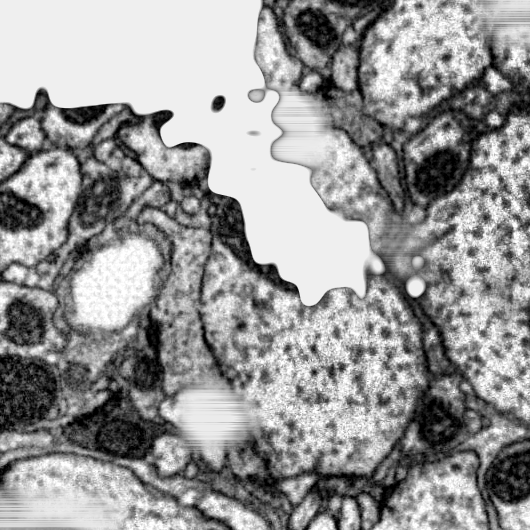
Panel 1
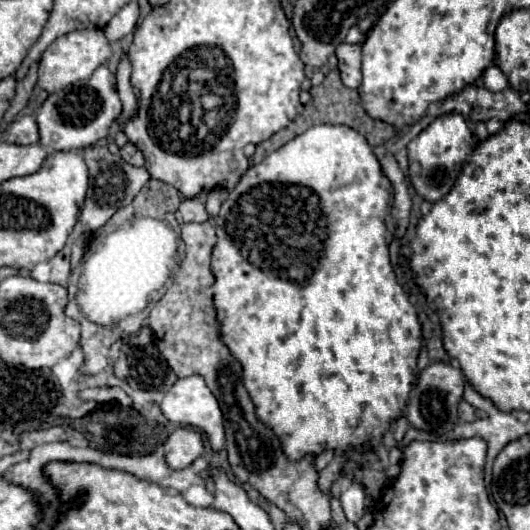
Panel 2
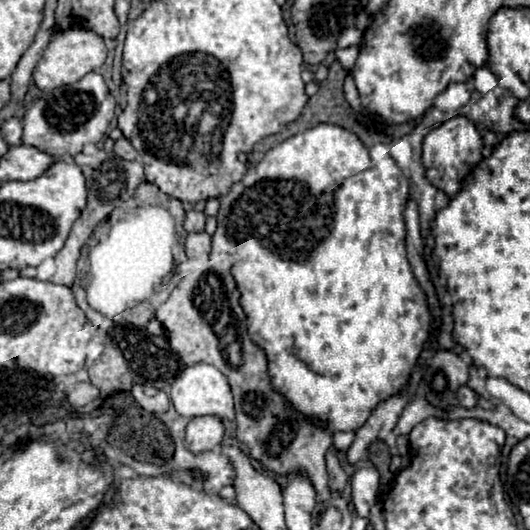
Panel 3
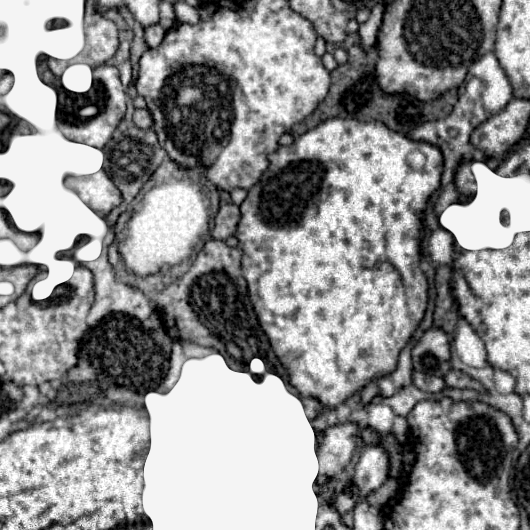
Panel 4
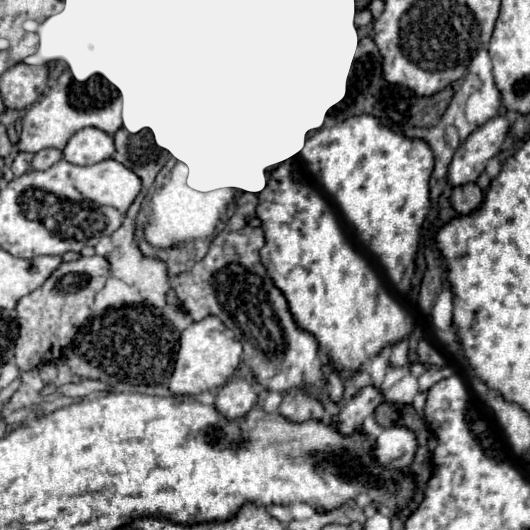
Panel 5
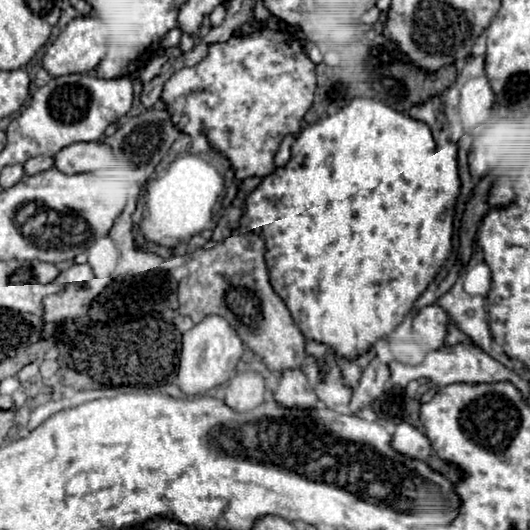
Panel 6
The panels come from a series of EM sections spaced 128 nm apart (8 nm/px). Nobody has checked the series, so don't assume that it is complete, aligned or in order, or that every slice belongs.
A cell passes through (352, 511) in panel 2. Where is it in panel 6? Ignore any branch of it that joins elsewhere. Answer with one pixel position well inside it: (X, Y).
(407, 440)

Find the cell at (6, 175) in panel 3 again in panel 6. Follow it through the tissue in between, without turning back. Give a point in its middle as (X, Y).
(78, 157)

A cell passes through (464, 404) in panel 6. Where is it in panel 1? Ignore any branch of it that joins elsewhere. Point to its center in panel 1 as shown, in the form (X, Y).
(433, 524)

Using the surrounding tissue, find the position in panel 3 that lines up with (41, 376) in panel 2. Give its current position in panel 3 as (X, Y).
(49, 372)

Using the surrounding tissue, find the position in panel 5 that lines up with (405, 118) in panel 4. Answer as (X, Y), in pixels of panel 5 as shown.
(393, 128)

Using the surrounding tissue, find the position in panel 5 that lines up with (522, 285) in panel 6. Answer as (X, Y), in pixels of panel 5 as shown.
(497, 300)

